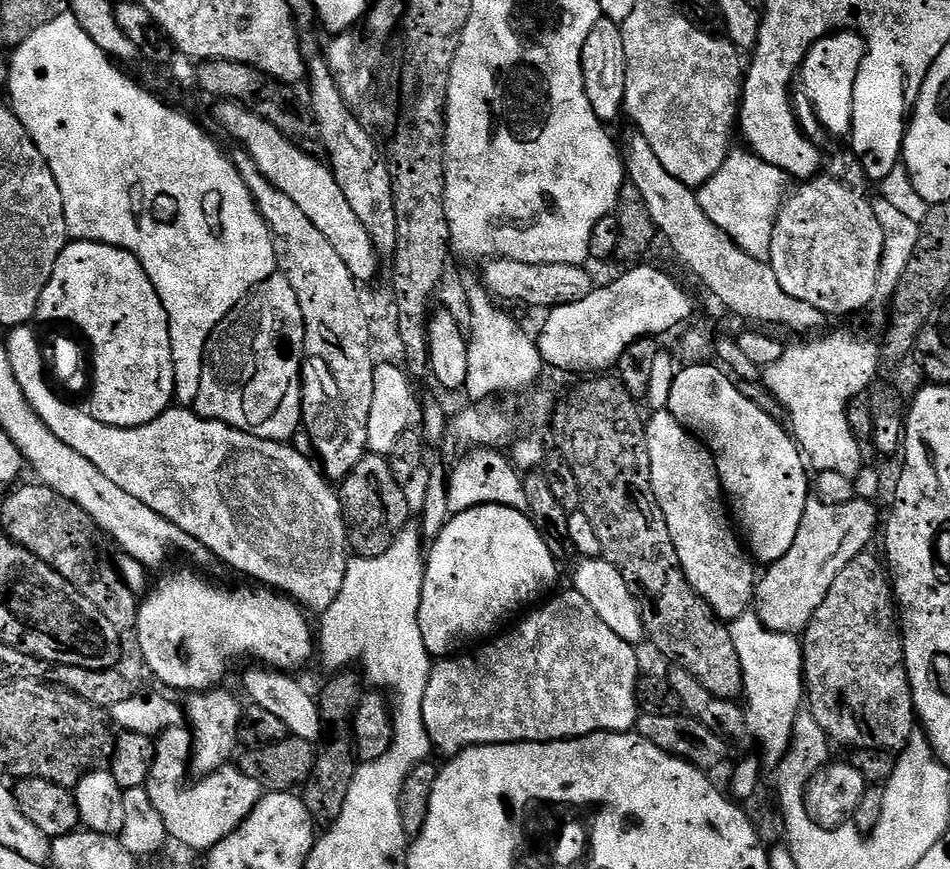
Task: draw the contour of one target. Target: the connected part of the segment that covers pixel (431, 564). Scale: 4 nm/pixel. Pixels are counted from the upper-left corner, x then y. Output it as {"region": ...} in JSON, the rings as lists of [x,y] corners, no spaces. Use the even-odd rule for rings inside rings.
{"region":[[[487,504],[457,512],[431,544],[432,549],[426,552],[418,626],[422,630],[422,642],[426,642],[426,650],[433,658],[451,657],[467,649],[471,640],[480,642],[491,637],[503,616],[518,611],[523,604],[539,601],[539,596],[556,580],[558,561],[551,556],[529,513],[519,508]]]}

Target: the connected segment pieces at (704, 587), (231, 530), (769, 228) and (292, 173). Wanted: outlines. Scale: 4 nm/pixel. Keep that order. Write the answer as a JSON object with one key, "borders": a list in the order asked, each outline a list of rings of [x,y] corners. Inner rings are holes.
{"borders":[[[[666,410],[652,412],[646,427],[654,498],[666,518],[666,526],[670,526],[670,538],[682,570],[690,586],[721,620],[737,620],[753,607],[758,568],[730,519],[712,449],[686,431],[678,418]]],[[[21,326],[7,333],[10,366],[18,386],[22,386],[24,397],[58,439],[66,442],[70,450],[82,454],[86,462],[94,462],[94,466],[98,466],[110,482],[126,490],[126,494],[138,498],[138,502],[146,502],[154,514],[162,514],[162,518],[202,542],[215,559],[217,556],[234,571],[249,576],[252,579],[249,581],[259,582],[295,600],[312,614],[319,614],[330,607],[334,598],[338,598],[338,590],[342,590],[342,578],[346,578],[350,559],[348,526],[344,522],[344,506],[340,503],[337,489],[309,457],[302,455],[291,443],[263,440],[231,428],[229,424],[207,420],[188,406],[173,406],[146,426],[106,426],[98,422],[91,411],[67,404],[63,400],[65,397],[56,396],[57,389],[44,381],[46,361],[42,340],[39,335],[36,337],[34,329]]],[[[733,151],[726,158],[720,172],[699,187],[698,197],[706,217],[710,218],[715,226],[720,227],[747,255],[753,256],[756,260],[767,261],[770,254],[770,238],[776,225],[776,215],[780,213],[786,193],[789,191],[790,177],[787,172],[782,171],[778,166],[770,166],[770,162],[758,158],[751,151],[743,151]]],[[[220,102],[215,105],[212,116],[216,124],[232,140],[237,140],[239,147],[247,152],[248,156],[258,166],[261,174],[275,186],[279,192],[286,194],[286,198],[298,202],[298,207],[306,213],[306,218],[326,234],[330,246],[338,250],[342,262],[350,270],[350,274],[358,282],[372,280],[382,264],[381,257],[376,254],[374,242],[370,242],[370,234],[366,234],[366,226],[358,222],[358,214],[346,202],[346,194],[342,194],[342,186],[334,178],[331,167],[323,159],[309,154],[299,148],[290,138],[286,138],[277,128],[270,126],[266,118],[242,104]]]]}

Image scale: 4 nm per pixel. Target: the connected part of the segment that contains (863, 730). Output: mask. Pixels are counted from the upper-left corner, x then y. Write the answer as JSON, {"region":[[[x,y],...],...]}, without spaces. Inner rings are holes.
{"region":[[[871,551],[863,552],[850,562],[850,566],[846,566],[846,570],[842,570],[842,574],[838,574],[838,578],[834,578],[834,586],[830,586],[826,602],[818,606],[814,618],[802,633],[806,708],[818,726],[822,726],[824,736],[833,736],[848,750],[881,748],[883,752],[895,753],[908,745],[918,717],[904,661],[904,637],[898,623],[894,584],[881,557],[872,555]]]}

